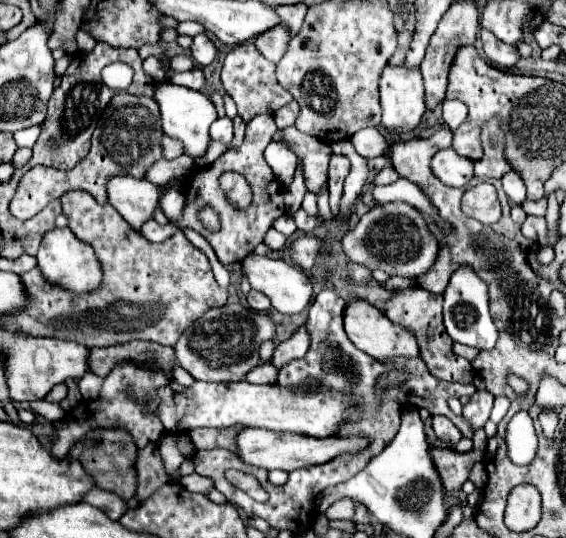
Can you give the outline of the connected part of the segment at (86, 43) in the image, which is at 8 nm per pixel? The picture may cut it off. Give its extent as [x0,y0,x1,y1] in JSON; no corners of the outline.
[76,30,96,52]

